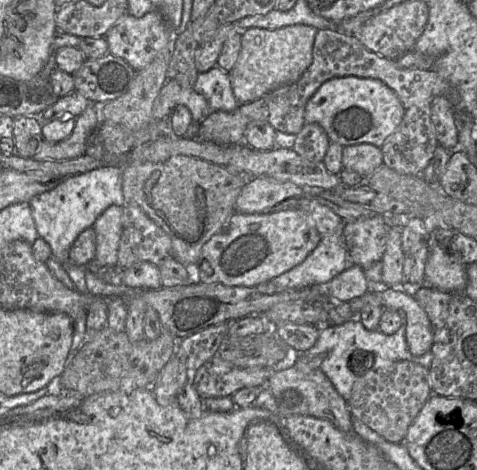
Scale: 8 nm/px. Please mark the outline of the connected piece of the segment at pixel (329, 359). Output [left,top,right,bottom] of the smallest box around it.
[304,317,433,401]

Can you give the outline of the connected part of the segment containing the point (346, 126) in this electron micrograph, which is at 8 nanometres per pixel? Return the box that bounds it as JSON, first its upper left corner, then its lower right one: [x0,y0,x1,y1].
[305,75,403,147]

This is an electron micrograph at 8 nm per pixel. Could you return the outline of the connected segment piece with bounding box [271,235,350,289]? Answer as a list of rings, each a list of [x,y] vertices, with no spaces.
[[[323,235],[317,247],[299,265],[271,280],[280,289],[326,285],[350,264],[340,235]]]

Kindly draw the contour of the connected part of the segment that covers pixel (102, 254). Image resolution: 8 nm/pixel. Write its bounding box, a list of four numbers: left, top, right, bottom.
[95,205,123,268]

